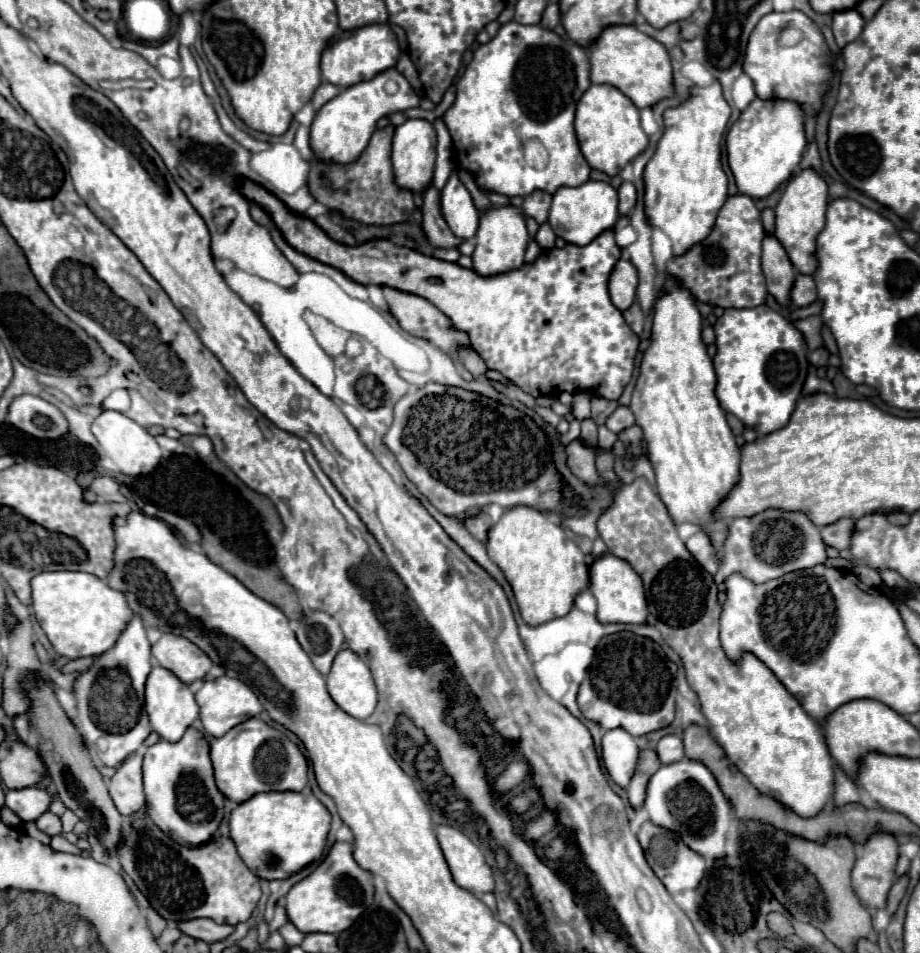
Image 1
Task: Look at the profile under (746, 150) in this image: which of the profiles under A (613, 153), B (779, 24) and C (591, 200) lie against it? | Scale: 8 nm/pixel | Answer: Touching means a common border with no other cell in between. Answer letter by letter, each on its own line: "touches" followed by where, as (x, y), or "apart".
A: apart
B: touches (784, 99)
C: apart

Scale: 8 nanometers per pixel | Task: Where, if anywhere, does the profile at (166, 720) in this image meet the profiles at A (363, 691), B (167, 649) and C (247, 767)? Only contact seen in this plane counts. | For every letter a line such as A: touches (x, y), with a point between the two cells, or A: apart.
A: apart
B: touches (174, 674)
C: apart

